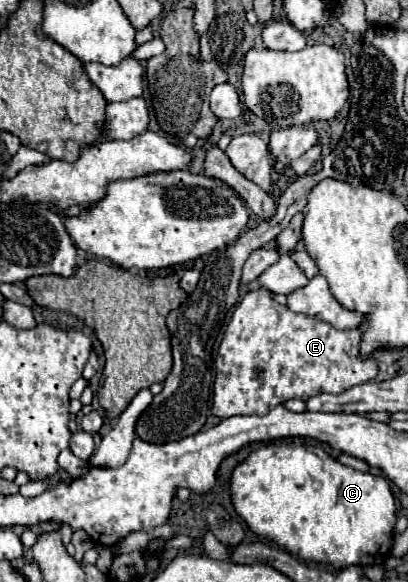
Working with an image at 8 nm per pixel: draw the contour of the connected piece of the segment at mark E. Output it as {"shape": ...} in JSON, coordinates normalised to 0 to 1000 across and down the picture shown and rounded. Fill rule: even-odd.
{"shape":[[[654,497],[610,500],[566,538],[566,552],[537,593],[527,617],[527,662],[522,662],[522,713],[551,720],[571,713],[650,713],[669,699],[694,696],[703,686],[752,689],[782,675],[836,675],[855,665],[904,658],[924,644],[919,617],[880,613],[880,565],[831,569],[806,555],[777,552],[772,545],[708,534],[699,524],[684,524],[664,514]]]}

